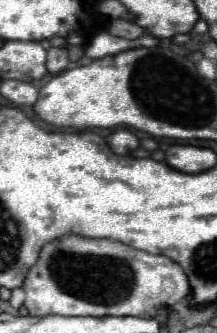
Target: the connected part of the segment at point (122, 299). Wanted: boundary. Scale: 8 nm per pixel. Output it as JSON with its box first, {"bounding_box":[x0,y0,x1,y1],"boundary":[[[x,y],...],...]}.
{"bounding_box":[22,235,190,317],"boundary":[[[68,235],[42,247],[22,289],[26,293],[24,307],[30,315],[150,317],[160,307],[182,301],[190,293],[190,283],[184,269],[166,255],[150,255],[120,241]]]}

